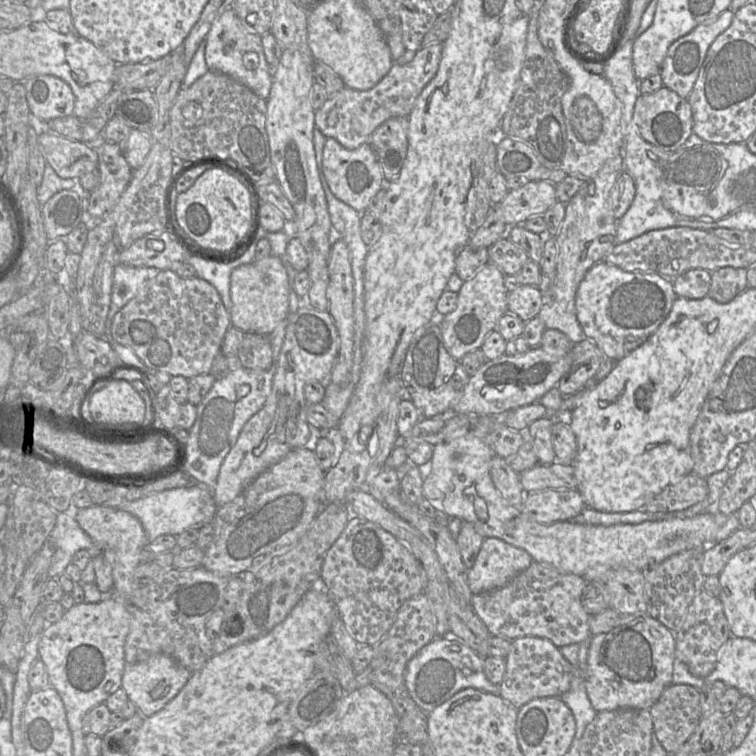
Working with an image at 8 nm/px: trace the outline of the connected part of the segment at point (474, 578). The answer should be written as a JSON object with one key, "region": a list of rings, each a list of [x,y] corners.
{"region":[[[485,538],[474,565],[468,570],[469,588],[473,594],[501,588],[533,561],[524,549],[498,538]]]}

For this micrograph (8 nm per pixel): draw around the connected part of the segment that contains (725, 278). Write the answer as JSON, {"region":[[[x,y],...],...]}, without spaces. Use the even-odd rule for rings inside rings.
{"region":[[[726,266],[712,271],[708,297],[718,303],[730,302],[748,288],[747,269]]]}

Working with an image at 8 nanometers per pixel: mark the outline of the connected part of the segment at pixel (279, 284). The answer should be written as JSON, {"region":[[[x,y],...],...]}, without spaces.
{"region":[[[269,255],[236,267],[230,277],[231,326],[247,333],[270,334],[290,314],[290,279],[283,258]]]}

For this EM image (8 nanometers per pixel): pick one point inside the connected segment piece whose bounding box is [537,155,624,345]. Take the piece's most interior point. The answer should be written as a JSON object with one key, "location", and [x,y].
{"location":[587,234]}

